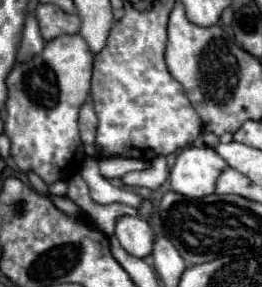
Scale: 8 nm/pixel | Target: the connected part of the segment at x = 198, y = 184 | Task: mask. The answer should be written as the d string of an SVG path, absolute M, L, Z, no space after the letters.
M190 146L176 156L170 170L172 190L186 198L204 198L214 194L216 180L226 168L228 164L214 148Z

